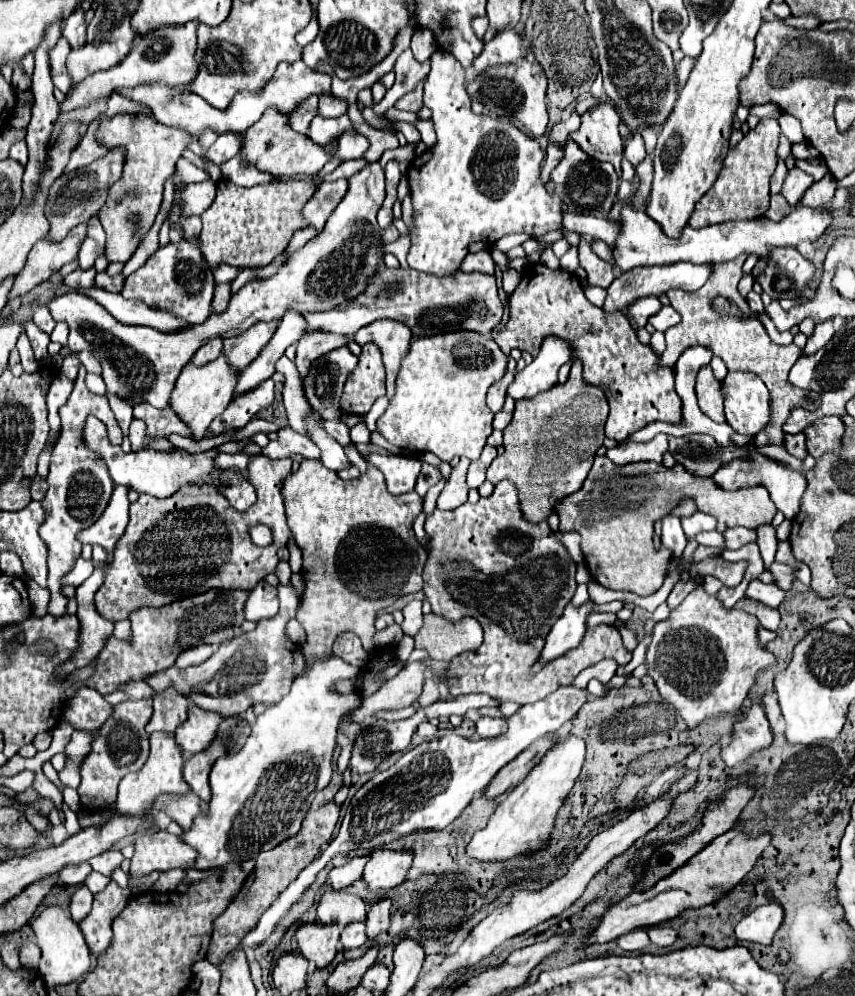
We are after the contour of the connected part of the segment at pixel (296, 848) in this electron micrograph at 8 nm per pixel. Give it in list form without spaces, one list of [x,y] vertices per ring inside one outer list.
[[[335,800],[321,804],[317,810],[309,810],[301,830],[293,838],[289,838],[289,840],[281,842],[281,846],[275,846],[273,850],[257,856],[255,870],[245,880],[241,894],[237,894],[237,898],[229,904],[225,914],[221,914],[215,920],[215,932],[213,932],[213,938],[211,938],[207,951],[207,960],[211,964],[215,964],[215,966],[221,964],[223,958],[231,950],[235,950],[241,944],[241,940],[257,926],[261,914],[275,902],[275,898],[289,886],[289,882],[293,882],[293,878],[297,878],[299,872],[319,856],[323,846],[331,840],[331,834],[339,820],[339,810],[341,810],[341,804],[337,804]]]

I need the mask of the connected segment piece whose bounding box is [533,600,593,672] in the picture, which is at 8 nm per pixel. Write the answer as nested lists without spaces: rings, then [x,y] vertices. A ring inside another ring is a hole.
[[[585,602],[579,608],[573,604],[567,604],[561,618],[553,624],[549,636],[547,636],[547,644],[545,650],[539,658],[539,662],[533,666],[533,672],[537,672],[545,662],[573,650],[579,646],[581,638],[585,636],[587,630],[587,616],[593,610],[593,602]]]

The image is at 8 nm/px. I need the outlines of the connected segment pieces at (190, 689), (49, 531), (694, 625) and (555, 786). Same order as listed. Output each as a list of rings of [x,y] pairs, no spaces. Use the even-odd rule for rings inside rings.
[[[291,584],[277,586],[277,592],[280,602],[277,616],[257,622],[257,628],[253,632],[243,632],[227,644],[221,644],[211,658],[197,666],[169,666],[165,670],[159,670],[157,674],[145,676],[143,680],[155,692],[173,686],[175,690],[181,690],[181,694],[185,694],[191,704],[203,710],[219,712],[221,716],[237,716],[255,704],[279,702],[289,692],[293,678],[303,670],[305,662],[297,644],[293,644],[285,634],[287,622],[295,618],[299,596]]]
[[[83,365],[79,367],[79,374],[75,380],[73,392],[65,406],[59,408],[59,416],[63,422],[63,430],[59,436],[59,442],[55,444],[53,456],[51,456],[51,468],[49,468],[49,492],[45,500],[41,502],[47,512],[47,520],[39,530],[39,536],[47,544],[49,550],[49,582],[47,590],[51,592],[49,600],[49,614],[59,618],[67,614],[67,596],[63,594],[63,578],[73,568],[73,562],[81,556],[81,542],[77,540],[77,534],[85,528],[89,528],[97,518],[103,514],[103,510],[109,504],[111,492],[113,492],[113,480],[109,476],[107,464],[103,456],[95,450],[89,450],[85,446],[83,428],[87,416],[99,418],[107,426],[107,438],[113,446],[119,446],[123,440],[123,432],[117,426],[117,420],[109,408],[109,402],[105,396],[91,394],[85,386],[84,378],[86,370]]]
[[[701,586],[673,608],[667,620],[655,624],[645,660],[647,674],[655,680],[661,698],[677,710],[689,728],[705,718],[737,712],[757,672],[775,664],[773,654],[761,646],[757,628],[757,618],[735,608],[725,610],[717,596],[709,596]]]
[[[571,736],[555,744],[549,754],[545,754],[545,758],[531,770],[523,784],[505,794],[487,828],[475,832],[473,840],[467,846],[467,854],[479,860],[505,860],[523,852],[537,852],[541,848],[547,848],[555,816],[581,772],[583,758],[585,742],[581,738]]]

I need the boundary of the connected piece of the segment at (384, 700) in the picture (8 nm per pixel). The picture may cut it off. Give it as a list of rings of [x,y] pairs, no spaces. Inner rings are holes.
[[[425,662],[407,664],[395,678],[381,686],[377,694],[365,698],[361,706],[351,714],[351,720],[363,722],[365,718],[373,716],[379,710],[399,710],[411,706],[421,696],[425,670],[427,670]]]

